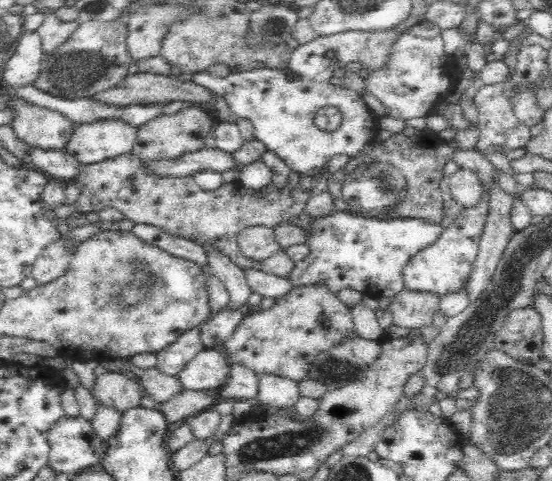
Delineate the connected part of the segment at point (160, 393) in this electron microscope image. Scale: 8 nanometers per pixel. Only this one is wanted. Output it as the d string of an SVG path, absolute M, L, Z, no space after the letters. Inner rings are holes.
M132 366L131 375L157 405L169 401L173 395L181 393L183 389L181 382L175 376L166 375L158 368L143 370Z

